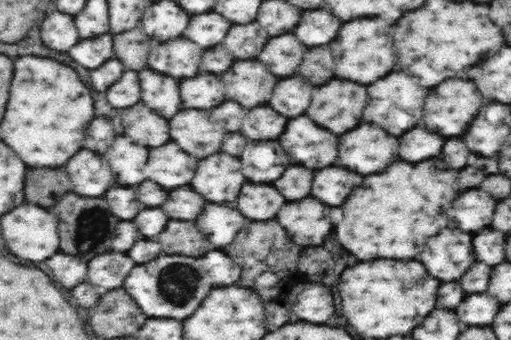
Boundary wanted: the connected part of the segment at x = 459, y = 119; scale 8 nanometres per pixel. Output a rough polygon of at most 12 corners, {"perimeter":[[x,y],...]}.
{"perimeter":[[473,82],[429,92],[423,126],[461,136],[481,106]]}

